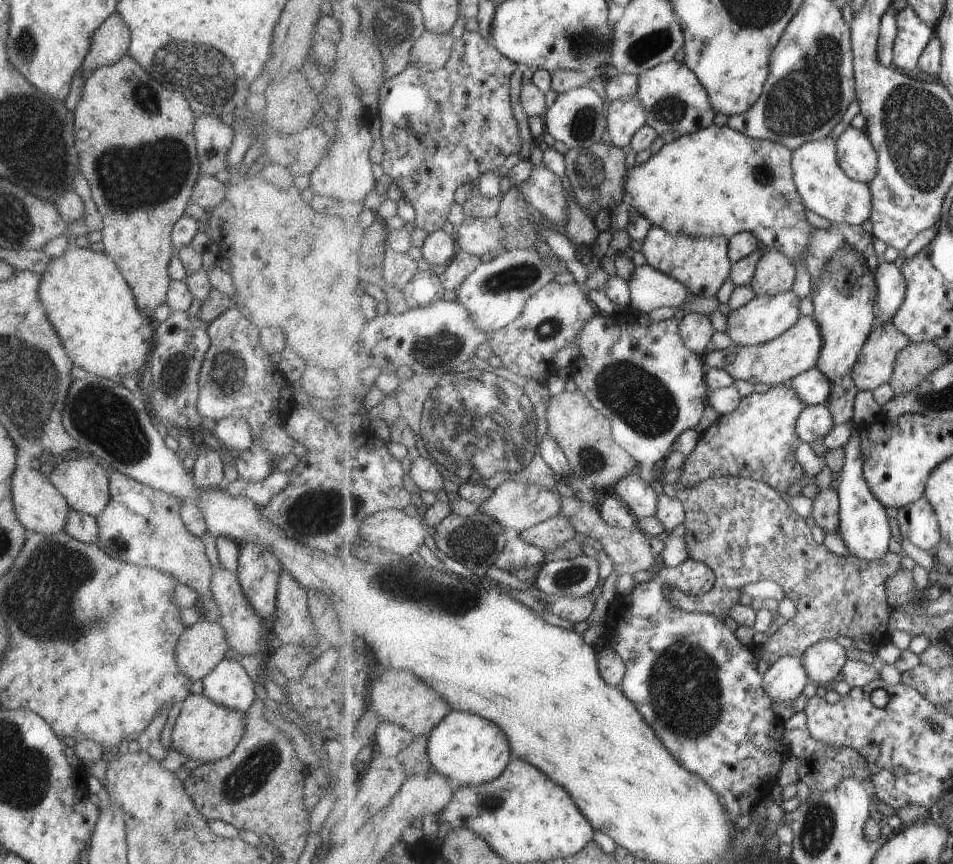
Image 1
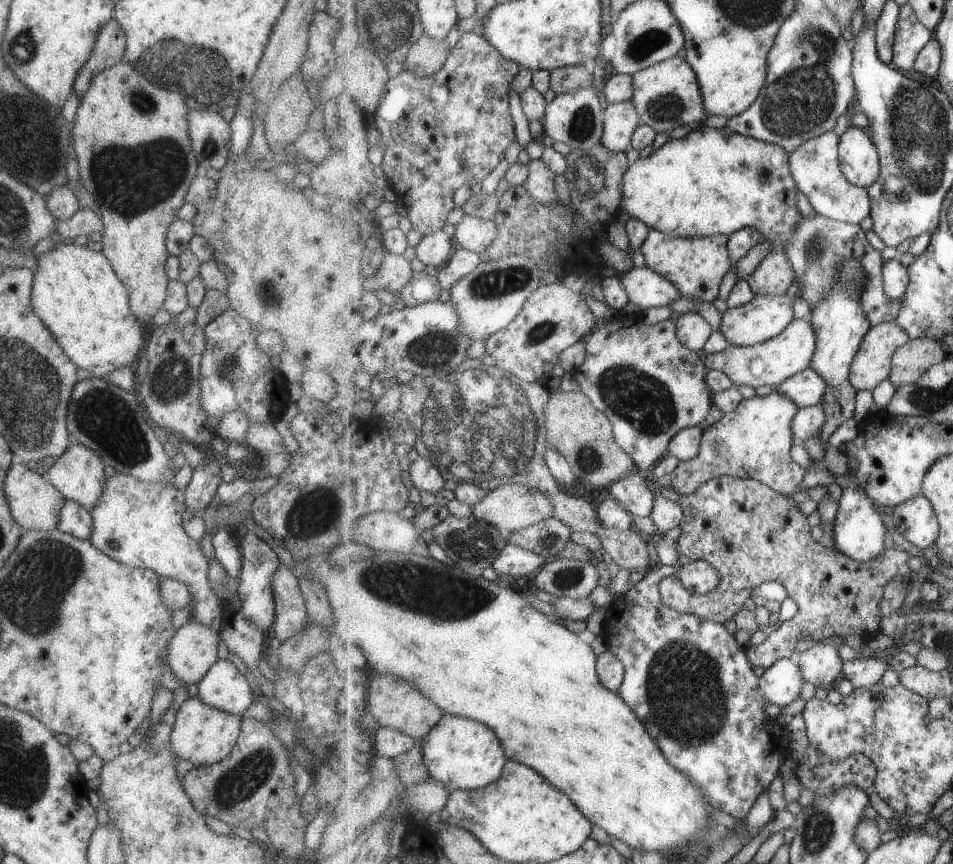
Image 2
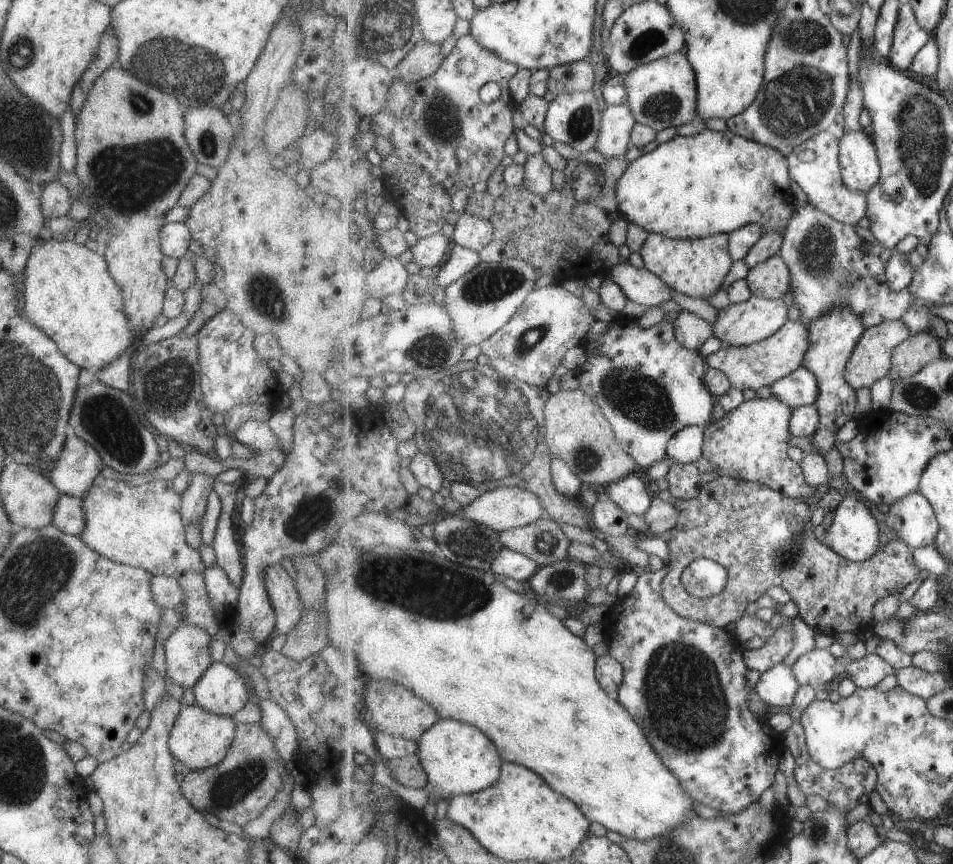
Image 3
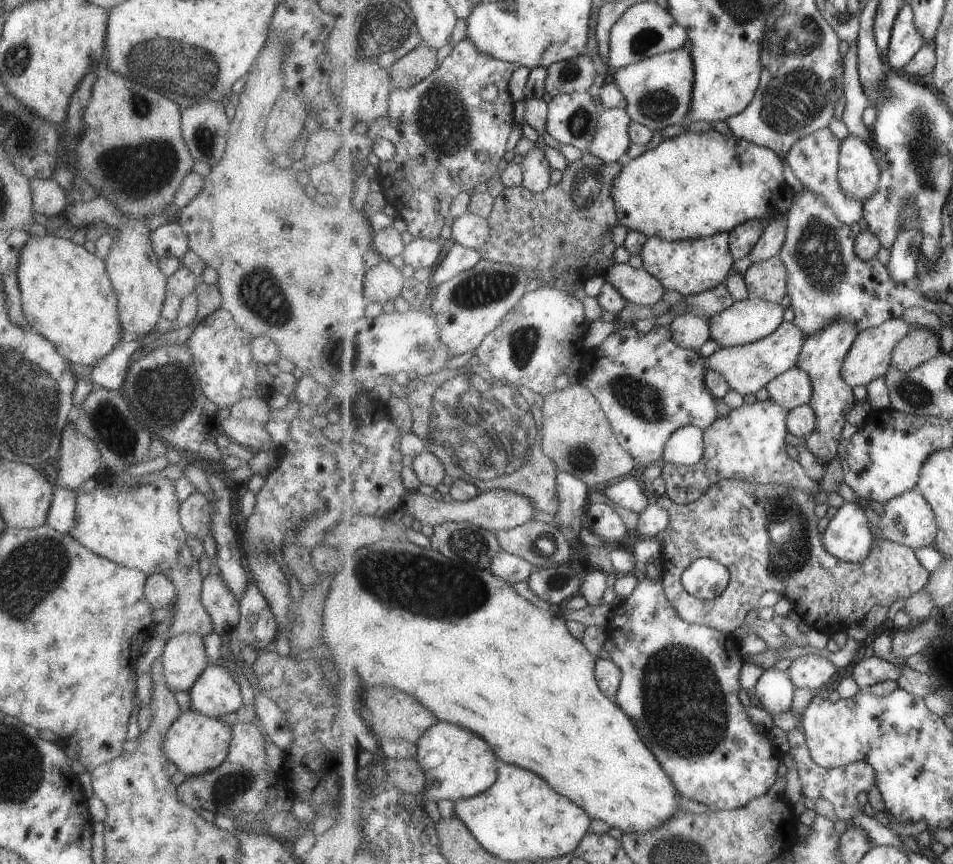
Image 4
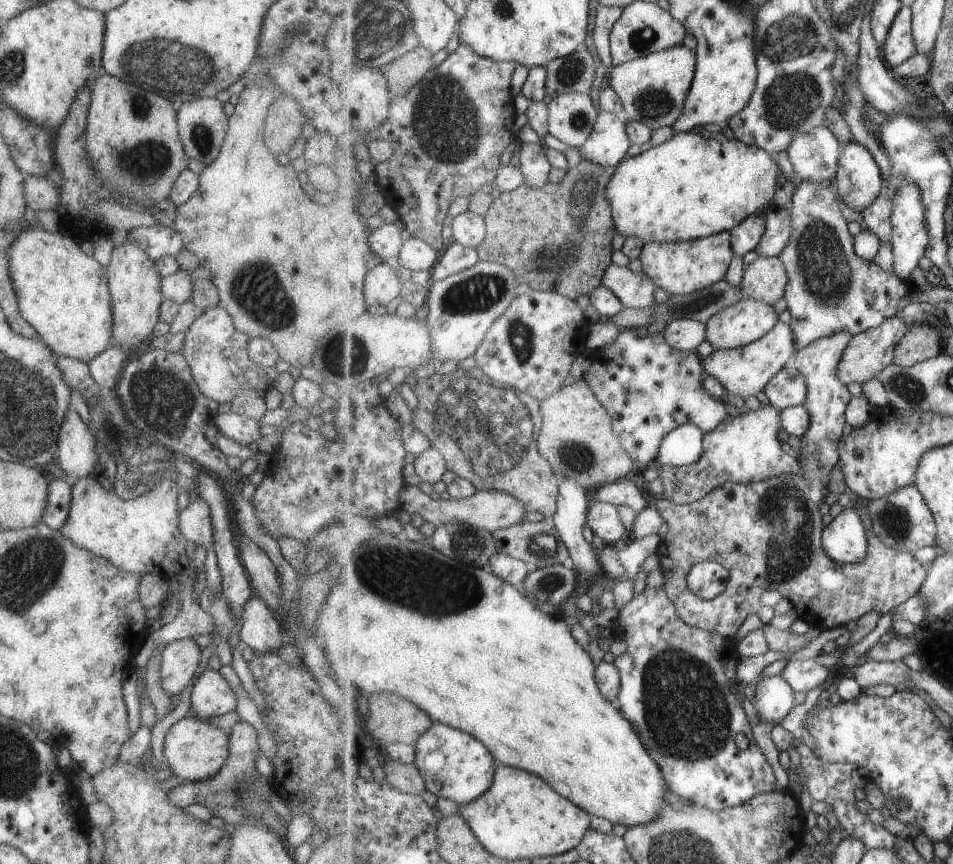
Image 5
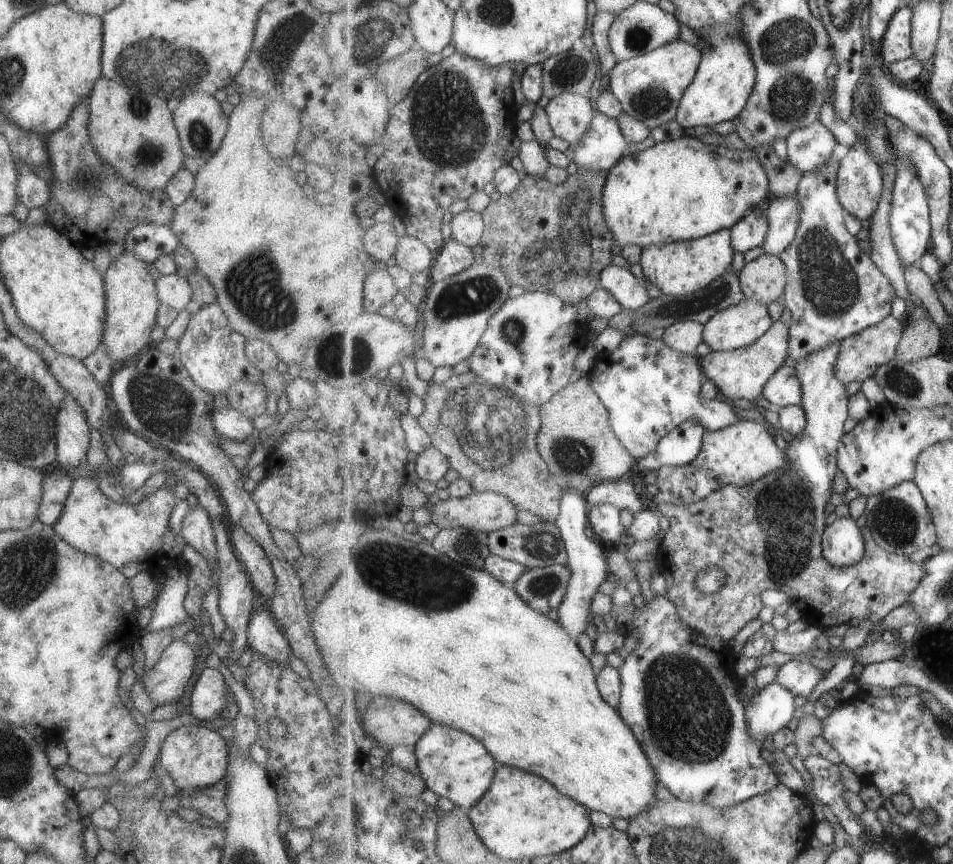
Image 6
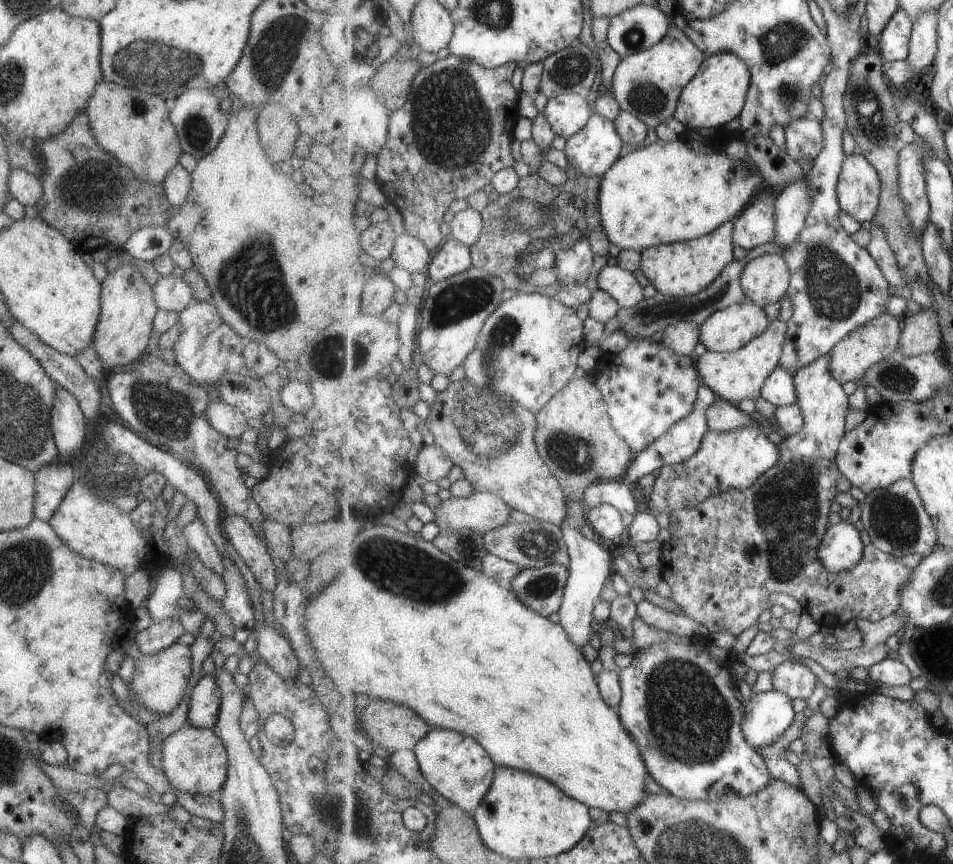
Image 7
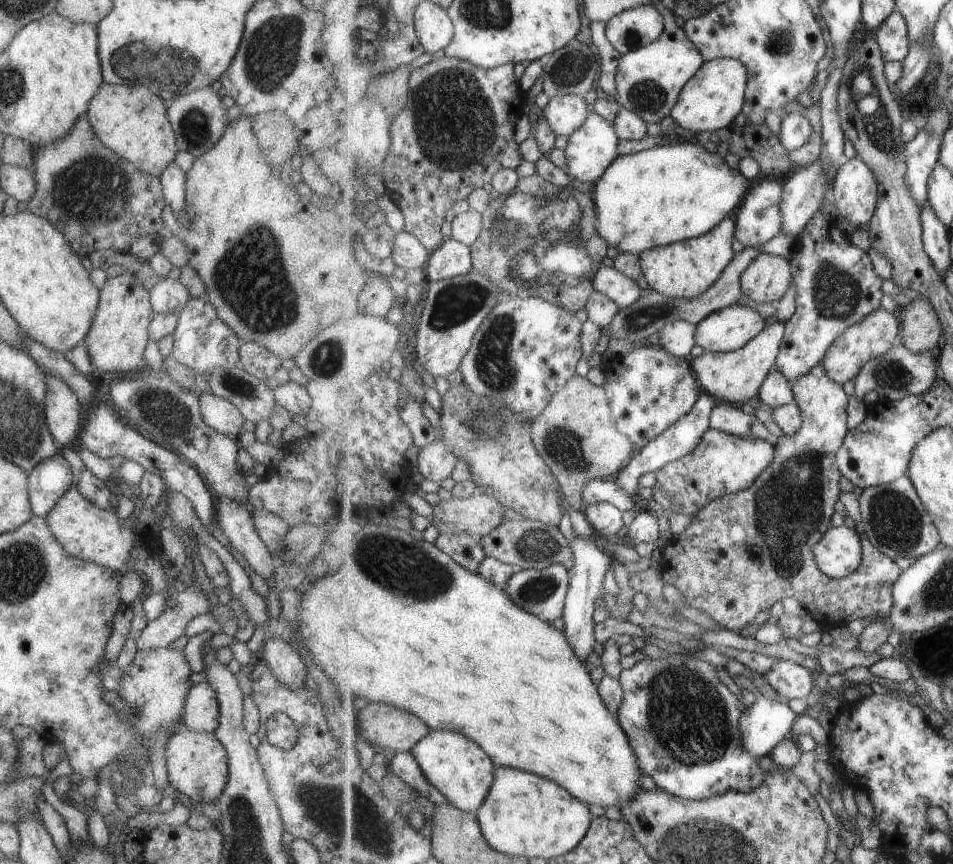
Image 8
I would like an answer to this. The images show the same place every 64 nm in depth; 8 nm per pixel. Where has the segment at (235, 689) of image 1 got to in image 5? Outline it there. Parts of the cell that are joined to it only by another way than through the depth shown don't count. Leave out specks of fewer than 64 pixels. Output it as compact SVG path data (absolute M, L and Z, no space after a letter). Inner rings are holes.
M207 668L195 680L190 693L190 713L197 718L213 718L235 710L237 696L227 680L217 671Z

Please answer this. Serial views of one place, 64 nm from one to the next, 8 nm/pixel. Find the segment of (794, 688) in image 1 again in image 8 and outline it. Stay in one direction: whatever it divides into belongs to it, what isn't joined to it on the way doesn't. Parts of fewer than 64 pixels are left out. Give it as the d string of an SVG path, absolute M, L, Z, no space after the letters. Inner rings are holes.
M765 694L758 696L757 702L753 706L746 707L740 718L739 734L742 734L743 746L746 746L755 758L771 757L773 750L791 732L791 726L797 716L798 714L791 710L788 699L783 695L779 698L771 698Z

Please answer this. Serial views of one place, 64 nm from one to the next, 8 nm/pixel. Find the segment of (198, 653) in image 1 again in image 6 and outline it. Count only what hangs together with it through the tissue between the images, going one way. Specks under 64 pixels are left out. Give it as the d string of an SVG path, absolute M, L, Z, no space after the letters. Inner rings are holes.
M173 639L153 669L144 672L141 684L153 705L163 708L165 704L176 703L183 695L196 664L195 652L195 646Z

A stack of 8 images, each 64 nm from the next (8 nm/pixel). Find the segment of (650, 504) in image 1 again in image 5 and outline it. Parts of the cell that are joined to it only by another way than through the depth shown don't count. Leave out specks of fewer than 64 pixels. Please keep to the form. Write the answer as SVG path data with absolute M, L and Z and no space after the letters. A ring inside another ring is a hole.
M627 479L606 483L601 485L599 489L592 491L595 495L595 502L629 506L637 514L647 507L647 500L641 492L642 490L636 482Z

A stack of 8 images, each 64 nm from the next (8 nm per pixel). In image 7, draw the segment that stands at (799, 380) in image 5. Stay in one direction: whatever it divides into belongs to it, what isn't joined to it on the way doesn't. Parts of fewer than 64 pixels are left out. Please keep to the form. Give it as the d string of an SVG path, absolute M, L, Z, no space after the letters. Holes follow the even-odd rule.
M779 366L774 374L767 378L766 385L762 387L761 397L778 408L796 404L798 390L794 373Z

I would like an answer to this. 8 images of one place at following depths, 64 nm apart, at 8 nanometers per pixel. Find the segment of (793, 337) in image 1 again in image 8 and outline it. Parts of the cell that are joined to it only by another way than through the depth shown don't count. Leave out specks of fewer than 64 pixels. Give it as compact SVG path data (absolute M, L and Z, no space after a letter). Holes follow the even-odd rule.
M777 320L741 349L727 353L704 352L691 362L701 389L708 391L717 401L735 406L742 406L751 398L759 397L763 384L778 361L785 334L786 324Z

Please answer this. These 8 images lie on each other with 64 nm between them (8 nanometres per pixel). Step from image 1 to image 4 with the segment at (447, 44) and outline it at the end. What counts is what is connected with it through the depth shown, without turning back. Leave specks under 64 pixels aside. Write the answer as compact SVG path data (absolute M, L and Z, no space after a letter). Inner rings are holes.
M422 42L389 68L393 87L407 90L427 78L439 65L439 52Z

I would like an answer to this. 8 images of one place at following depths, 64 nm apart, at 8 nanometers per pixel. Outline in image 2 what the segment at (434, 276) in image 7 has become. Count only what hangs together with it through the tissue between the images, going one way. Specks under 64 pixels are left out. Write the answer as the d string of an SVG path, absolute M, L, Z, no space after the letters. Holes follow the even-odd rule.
M456 246L454 254L439 271L437 277L443 288L450 291L459 280L473 272L480 264L479 253Z

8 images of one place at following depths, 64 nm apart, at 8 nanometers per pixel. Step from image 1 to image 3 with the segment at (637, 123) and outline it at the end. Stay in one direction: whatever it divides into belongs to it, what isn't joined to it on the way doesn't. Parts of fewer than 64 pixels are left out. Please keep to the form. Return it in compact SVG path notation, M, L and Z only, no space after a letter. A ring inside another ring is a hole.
M628 104L607 106L603 110L602 129L595 150L607 158L627 154L631 147L633 126L637 123Z

